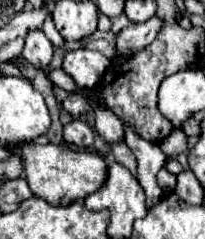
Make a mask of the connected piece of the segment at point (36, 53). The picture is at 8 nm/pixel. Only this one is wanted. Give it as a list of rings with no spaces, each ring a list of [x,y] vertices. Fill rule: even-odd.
[[[35,30],[35,32],[27,34],[25,48],[23,48],[21,56],[35,70],[47,70],[53,60],[53,44],[47,40],[43,30]]]

